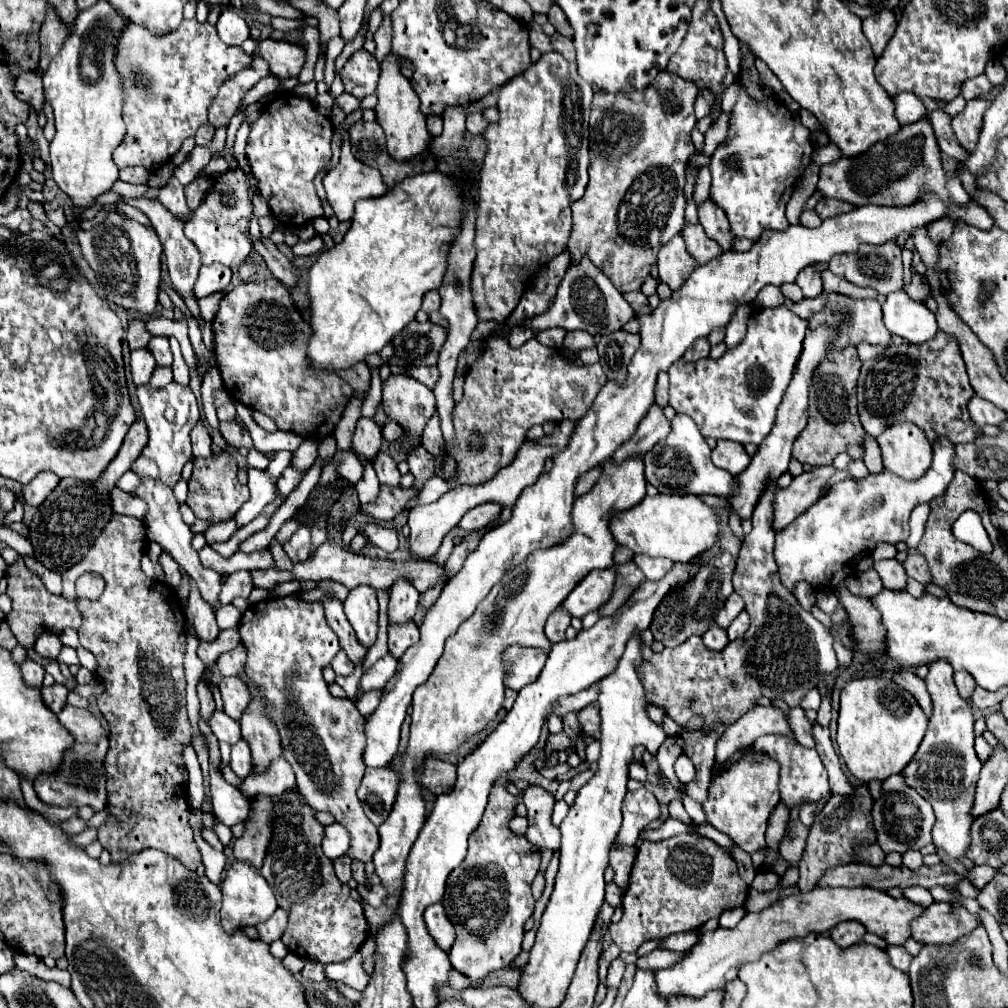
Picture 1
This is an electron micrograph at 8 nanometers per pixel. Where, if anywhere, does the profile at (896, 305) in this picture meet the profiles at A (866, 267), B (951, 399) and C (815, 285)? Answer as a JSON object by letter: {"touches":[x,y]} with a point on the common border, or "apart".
{"A":{"touches":[894,291]},"B":{"touches":[924,343]},"C":"apart"}

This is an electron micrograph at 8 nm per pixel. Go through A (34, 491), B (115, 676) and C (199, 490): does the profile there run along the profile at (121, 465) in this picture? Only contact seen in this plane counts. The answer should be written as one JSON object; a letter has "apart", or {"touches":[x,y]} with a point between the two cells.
{"A":{"touches":[48,495]},"B":{"touches":[91,546]},"C":"apart"}

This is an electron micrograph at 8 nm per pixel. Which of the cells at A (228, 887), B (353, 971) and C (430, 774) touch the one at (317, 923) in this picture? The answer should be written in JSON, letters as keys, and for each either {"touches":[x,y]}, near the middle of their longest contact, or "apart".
{"A":{"touches":[269,886]},"B":{"touches":[342,961]},"C":"apart"}

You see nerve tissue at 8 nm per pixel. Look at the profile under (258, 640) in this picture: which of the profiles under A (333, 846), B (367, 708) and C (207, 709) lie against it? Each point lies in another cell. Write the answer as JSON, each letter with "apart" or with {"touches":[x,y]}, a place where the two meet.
{"A":{"touches":[349,835]},"B":{"touches":[358,710]},"C":"apart"}

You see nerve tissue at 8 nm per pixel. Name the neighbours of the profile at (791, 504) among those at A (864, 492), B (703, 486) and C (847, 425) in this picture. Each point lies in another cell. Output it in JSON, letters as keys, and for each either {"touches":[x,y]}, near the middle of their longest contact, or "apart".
{"A":{"touches":[799,515]},"B":"apart","C":{"touches":[822,464]}}

